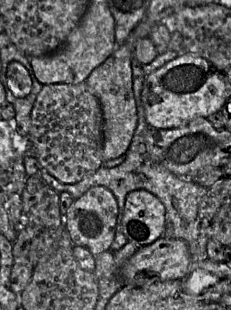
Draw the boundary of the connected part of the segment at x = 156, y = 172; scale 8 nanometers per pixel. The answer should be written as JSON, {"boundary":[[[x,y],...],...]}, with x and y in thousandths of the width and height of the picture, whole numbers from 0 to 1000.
{"boundary":[[[580,181],[571,187],[567,223],[571,284],[593,358],[593,400],[537,519],[519,532],[485,542],[463,542],[442,532],[407,558],[368,571],[351,584],[320,594],[286,594],[260,587],[165,529],[152,503],[139,497],[139,477],[130,474],[126,461],[126,487],[104,503],[113,561],[117,568],[134,568],[152,558],[169,558],[182,565],[182,584],[199,597],[225,603],[255,626],[277,616],[303,623],[320,645],[355,632],[385,606],[403,600],[433,597],[468,606],[494,626],[515,677],[498,761],[476,794],[476,806],[515,806],[554,781],[554,771],[532,752],[528,726],[532,681],[550,626],[589,610],[636,613],[675,629],[714,661],[723,710],[732,710],[753,732],[753,765],[788,771],[805,781],[818,800],[831,848],[905,835],[892,800],[905,765],[879,742],[857,690],[861,658],[892,629],[900,606],[848,590],[831,577],[779,574],[697,529],[658,519],[641,506],[628,468],[628,423],[654,410],[632,390],[628,355],[610,323],[610,294],[623,271],[628,239],[615,226],[615,206],[580,190]]]}

